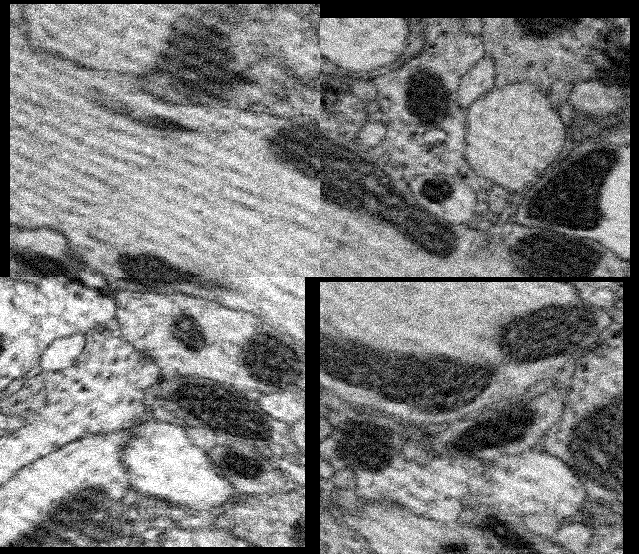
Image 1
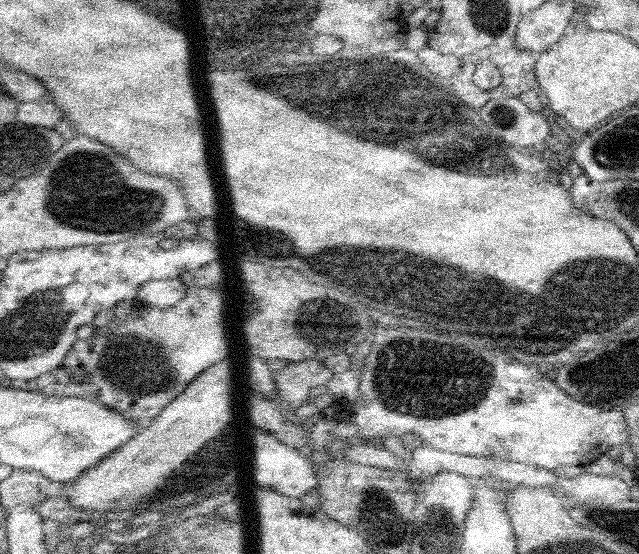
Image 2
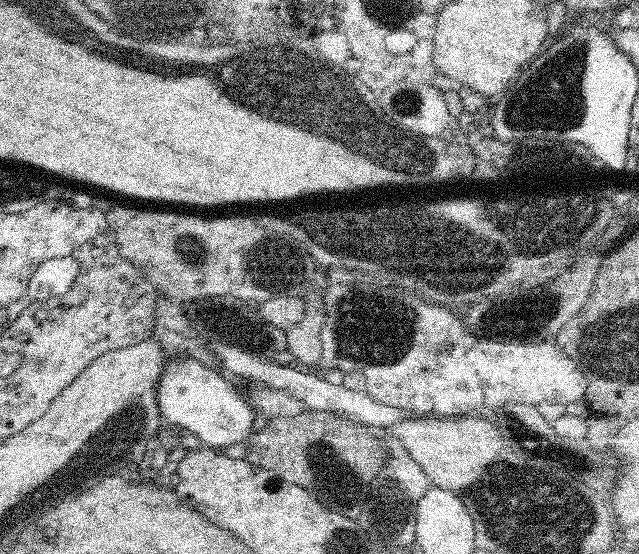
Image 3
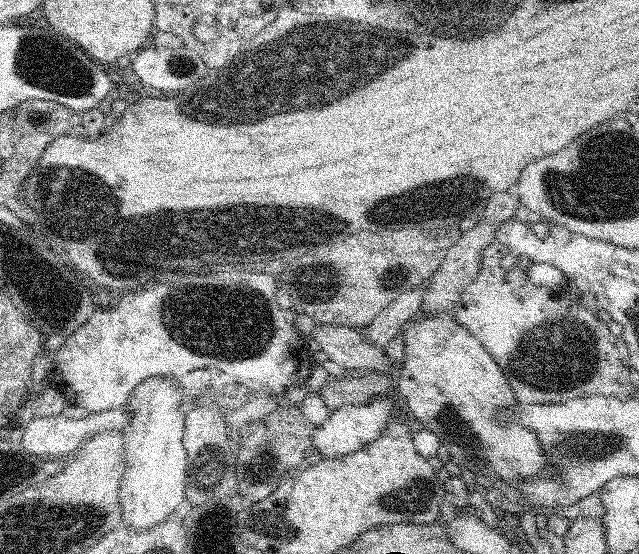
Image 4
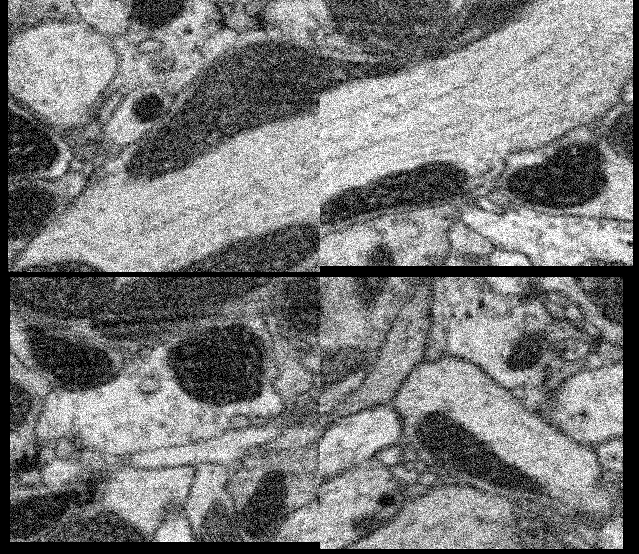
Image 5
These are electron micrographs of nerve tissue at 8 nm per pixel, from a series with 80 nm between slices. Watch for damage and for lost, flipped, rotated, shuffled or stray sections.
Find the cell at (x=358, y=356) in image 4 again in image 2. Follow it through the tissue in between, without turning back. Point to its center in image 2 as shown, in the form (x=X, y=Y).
(x=293, y=383)

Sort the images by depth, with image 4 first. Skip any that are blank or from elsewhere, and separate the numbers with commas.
4, 2, 5, 3, 1

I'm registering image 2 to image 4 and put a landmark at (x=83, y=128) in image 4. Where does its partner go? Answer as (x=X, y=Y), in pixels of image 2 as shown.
(x=593, y=211)

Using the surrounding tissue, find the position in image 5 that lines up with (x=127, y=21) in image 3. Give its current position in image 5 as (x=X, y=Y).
(x=419, y=28)

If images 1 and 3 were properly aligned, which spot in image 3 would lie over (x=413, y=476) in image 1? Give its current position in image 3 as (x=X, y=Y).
(x=425, y=366)

